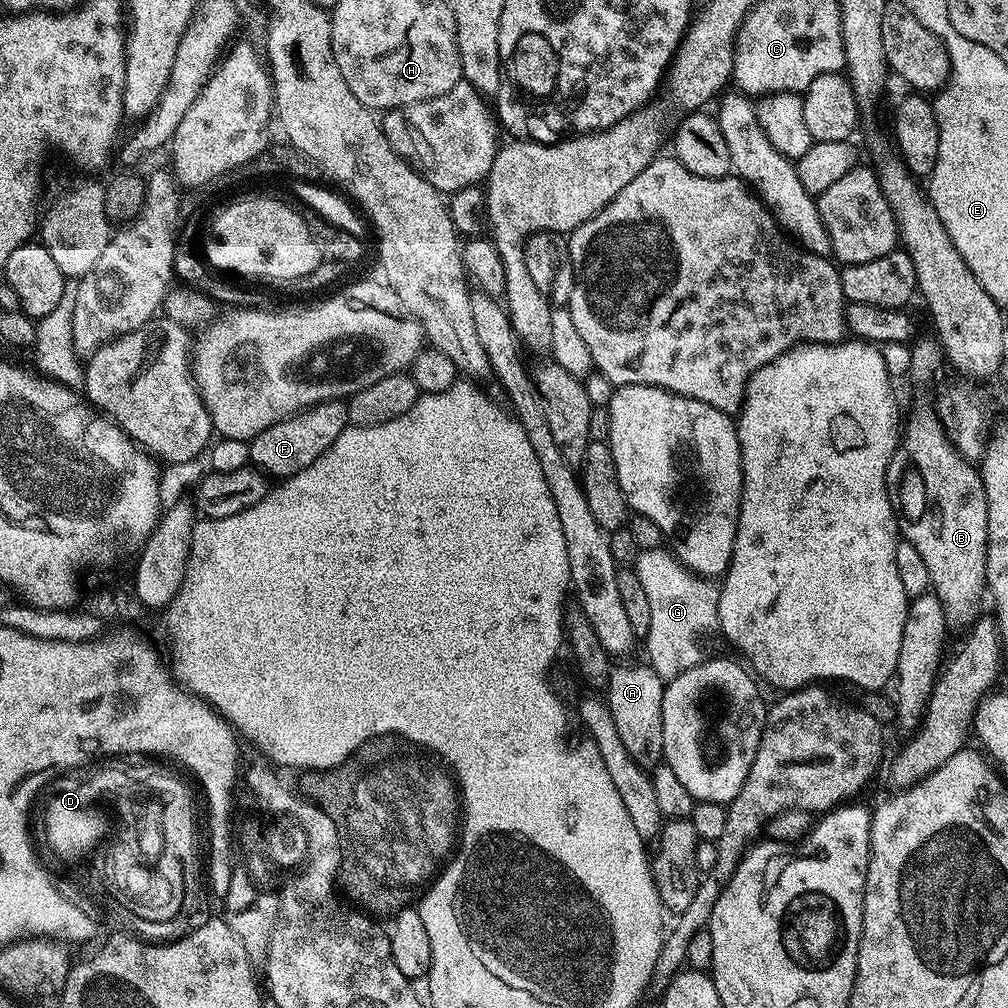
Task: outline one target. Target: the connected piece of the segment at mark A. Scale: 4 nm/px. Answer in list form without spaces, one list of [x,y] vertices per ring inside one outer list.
[[[647,663],[620,664],[608,673],[606,699],[610,714],[614,714],[614,726],[618,730],[626,750],[643,768],[649,770],[661,763],[664,755],[662,738],[662,698],[666,684]]]

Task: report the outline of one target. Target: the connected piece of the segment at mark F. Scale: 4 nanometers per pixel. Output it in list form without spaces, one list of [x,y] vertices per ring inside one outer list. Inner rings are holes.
[[[327,400],[296,413],[289,420],[283,420],[281,424],[262,430],[262,434],[258,434],[248,444],[248,459],[269,477],[297,476],[299,472],[306,470],[306,466],[310,466],[310,462],[326,454],[326,450],[334,446],[338,434],[342,434],[342,430],[347,427],[349,427],[347,403],[344,400]]]

